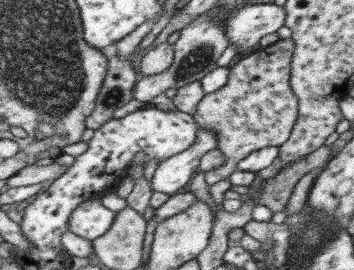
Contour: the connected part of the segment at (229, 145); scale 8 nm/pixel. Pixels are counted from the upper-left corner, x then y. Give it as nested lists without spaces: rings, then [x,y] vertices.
[[[288,38],[242,56],[228,70],[228,78],[220,89],[203,94],[196,104],[191,116],[197,127],[216,133],[216,145],[224,157],[224,164],[204,173],[206,185],[226,179],[246,154],[263,147],[278,147],[288,139],[298,113],[296,96],[288,82],[293,48],[294,42]]]

